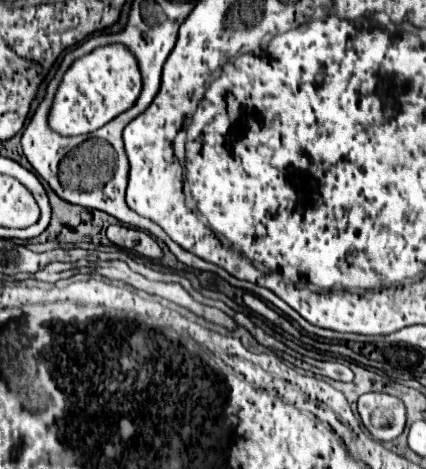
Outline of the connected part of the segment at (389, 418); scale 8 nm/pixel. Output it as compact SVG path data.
M368 392L358 398L362 424L376 440L394 440L406 424L406 406L400 398L384 392Z

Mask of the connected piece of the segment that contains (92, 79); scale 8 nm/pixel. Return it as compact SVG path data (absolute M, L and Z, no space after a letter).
M110 44L78 58L64 74L50 110L50 128L62 136L80 136L102 128L106 122L128 110L142 90L136 58L128 48Z

